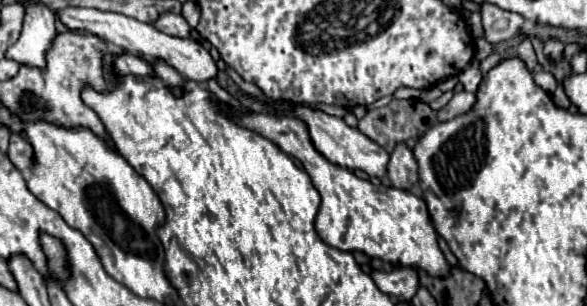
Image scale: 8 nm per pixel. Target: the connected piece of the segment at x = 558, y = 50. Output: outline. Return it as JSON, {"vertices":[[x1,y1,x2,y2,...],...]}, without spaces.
{"vertices":[[547,39,545,41,545,55,549,55,551,59,561,59,563,57,563,49,565,45,559,39]]}

